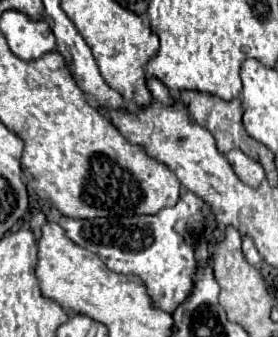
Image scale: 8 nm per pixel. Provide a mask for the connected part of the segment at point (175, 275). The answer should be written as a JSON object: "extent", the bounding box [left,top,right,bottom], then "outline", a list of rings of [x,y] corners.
{"extent":[58,190,204,312],"outline":[[[182,190],[178,204],[162,208],[158,214],[94,220],[62,216],[58,224],[74,244],[100,256],[110,270],[140,276],[146,282],[154,304],[164,312],[174,312],[194,288],[194,274],[198,270],[194,258],[194,234],[204,226],[204,218],[204,202],[192,192]]]}

